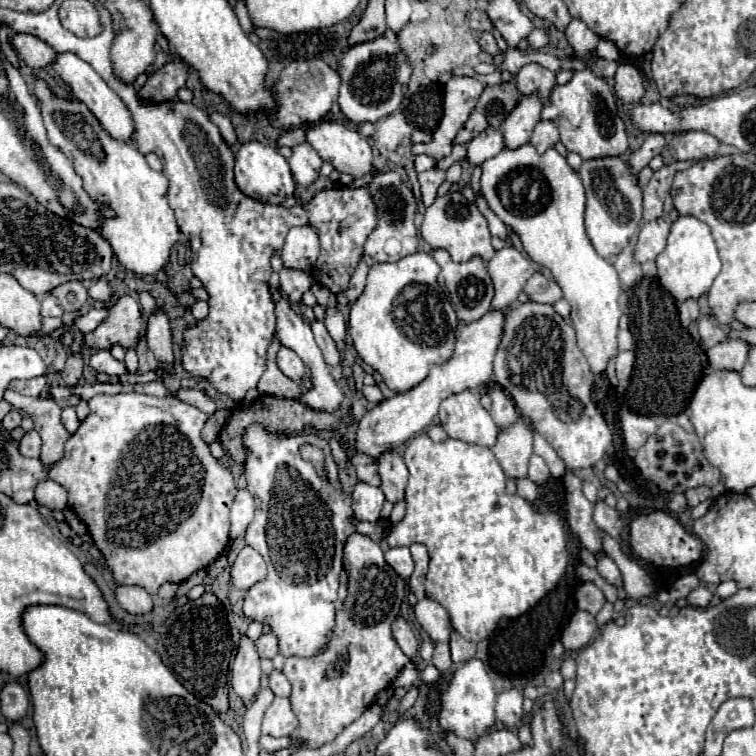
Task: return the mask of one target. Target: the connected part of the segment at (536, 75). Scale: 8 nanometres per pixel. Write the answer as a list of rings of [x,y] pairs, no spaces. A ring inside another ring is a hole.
[[[528,63],[516,75],[516,85],[518,85],[522,95],[538,93],[546,103],[550,97],[550,91],[556,85],[556,75],[538,63]]]

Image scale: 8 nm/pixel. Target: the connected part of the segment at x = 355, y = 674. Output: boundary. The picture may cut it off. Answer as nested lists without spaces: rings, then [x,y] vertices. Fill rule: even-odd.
[[[350,535],[344,545],[344,569],[348,571],[348,597],[344,599],[342,609],[336,611],[336,625],[326,647],[320,649],[314,657],[288,657],[282,667],[282,673],[292,685],[292,709],[300,719],[300,727],[292,735],[304,741],[302,747],[320,747],[340,735],[376,701],[378,693],[386,691],[392,685],[402,667],[410,661],[400,651],[400,645],[392,639],[390,627],[400,613],[400,605],[404,599],[404,579],[386,563],[380,545],[366,535]]]

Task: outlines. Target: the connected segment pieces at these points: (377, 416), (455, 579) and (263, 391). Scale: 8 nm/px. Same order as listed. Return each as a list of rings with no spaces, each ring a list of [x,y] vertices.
[[[490,309],[488,315],[484,315],[484,319],[478,319],[462,327],[456,337],[454,355],[452,359],[448,359],[448,363],[434,365],[422,383],[418,383],[406,393],[396,393],[392,399],[386,399],[384,403],[376,405],[360,419],[356,431],[356,451],[368,453],[372,457],[380,457],[384,451],[396,449],[408,439],[412,439],[416,433],[424,431],[424,427],[428,427],[436,417],[442,399],[460,393],[464,389],[488,385],[494,379],[492,363],[494,363],[496,347],[500,347],[500,335],[504,335],[504,319],[506,319],[506,309]]]
[[[426,433],[416,435],[404,449],[404,461],[406,467],[410,471],[408,477],[408,485],[406,485],[406,515],[400,523],[396,523],[390,531],[390,535],[386,537],[390,547],[400,547],[400,545],[412,545],[412,543],[422,543],[428,547],[428,555],[430,555],[430,569],[426,575],[426,597],[438,601],[440,605],[446,607],[452,627],[468,641],[478,643],[482,639],[486,639],[498,625],[500,619],[508,617],[520,617],[524,615],[530,607],[534,607],[550,589],[554,589],[560,581],[560,577],[566,571],[566,563],[568,563],[568,551],[566,551],[566,533],[564,533],[564,513],[558,505],[558,497],[556,493],[548,493],[544,499],[540,499],[538,509],[534,507],[534,503],[528,503],[526,499],[522,499],[520,495],[510,495],[506,491],[506,481],[510,479],[508,475],[504,475],[504,469],[500,467],[494,451],[490,447],[484,445],[476,445],[476,443],[464,443],[464,441],[454,441],[454,439],[446,439],[442,443],[434,443]]]
[[[274,337],[274,341],[268,347],[268,369],[258,381],[260,395],[276,395],[286,399],[298,399],[302,395],[302,387],[288,379],[276,365],[276,353],[280,349],[280,341]]]

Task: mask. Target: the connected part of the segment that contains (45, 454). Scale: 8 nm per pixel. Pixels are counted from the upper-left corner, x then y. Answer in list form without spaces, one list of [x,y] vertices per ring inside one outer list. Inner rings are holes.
[[[12,389],[4,393],[4,399],[16,409],[26,411],[32,421],[34,429],[42,437],[42,455],[40,459],[50,467],[52,463],[62,459],[64,443],[70,437],[70,433],[64,429],[60,421],[60,405],[52,397],[26,397]]]

